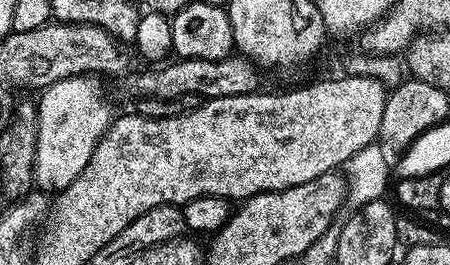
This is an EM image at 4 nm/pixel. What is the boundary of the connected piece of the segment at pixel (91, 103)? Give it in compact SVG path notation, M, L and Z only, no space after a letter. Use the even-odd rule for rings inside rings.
M74 75L68 79L57 81L53 85L42 88L40 99L37 99L37 145L35 146L35 174L33 183L38 190L44 193L58 193L63 191L89 165L89 157L93 157L93 149L97 141L101 141L103 134L113 122L111 103L103 92L103 87L94 75Z

